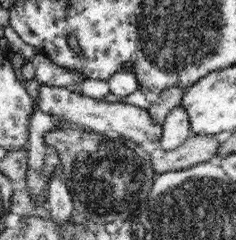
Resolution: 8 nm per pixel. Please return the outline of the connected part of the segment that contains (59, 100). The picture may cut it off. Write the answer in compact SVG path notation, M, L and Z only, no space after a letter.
M41 85L35 105L43 112L65 119L65 121L69 121L69 123L81 129L122 136L138 144L142 143L142 141L159 142L161 140L163 126L154 125L146 109L132 104L120 101L112 102L108 99L94 99L93 97L83 96L76 91L72 92L72 90L66 88Z

